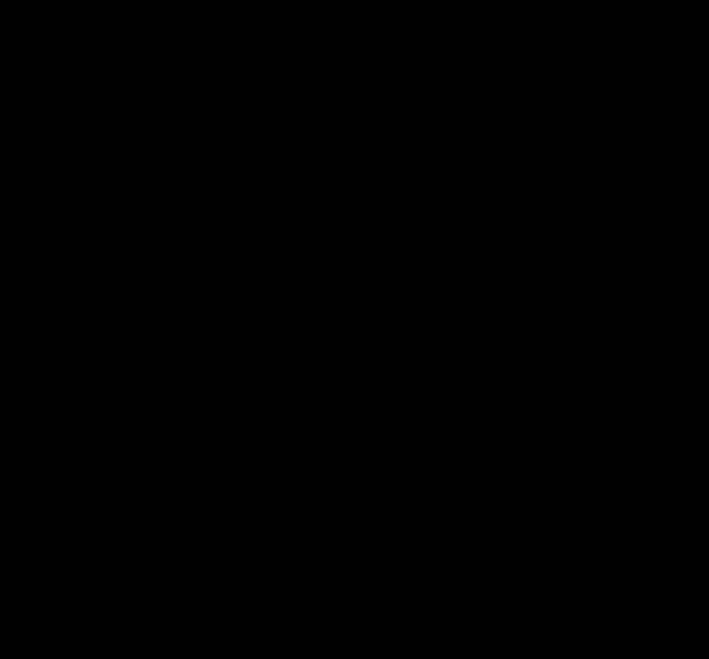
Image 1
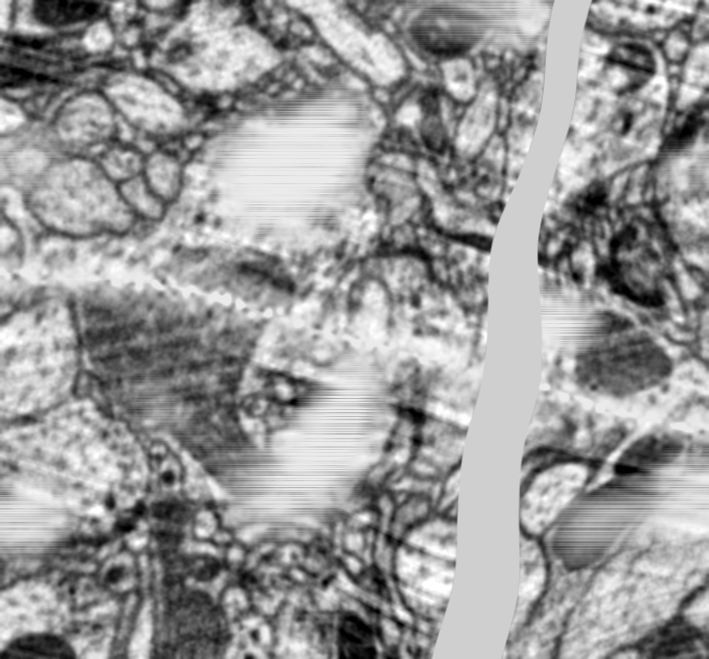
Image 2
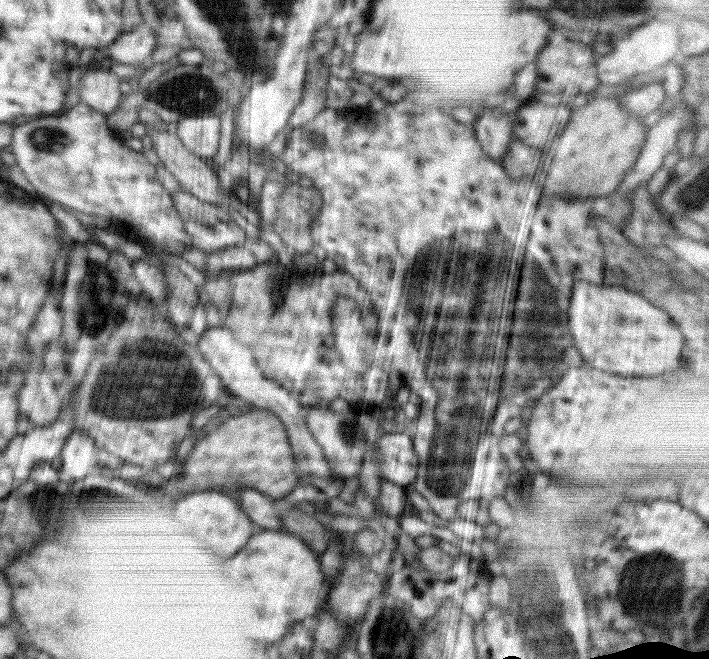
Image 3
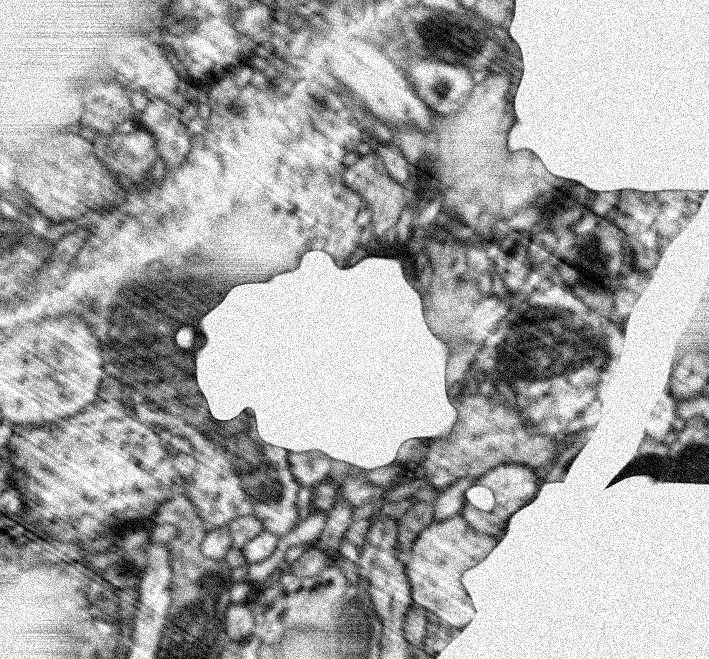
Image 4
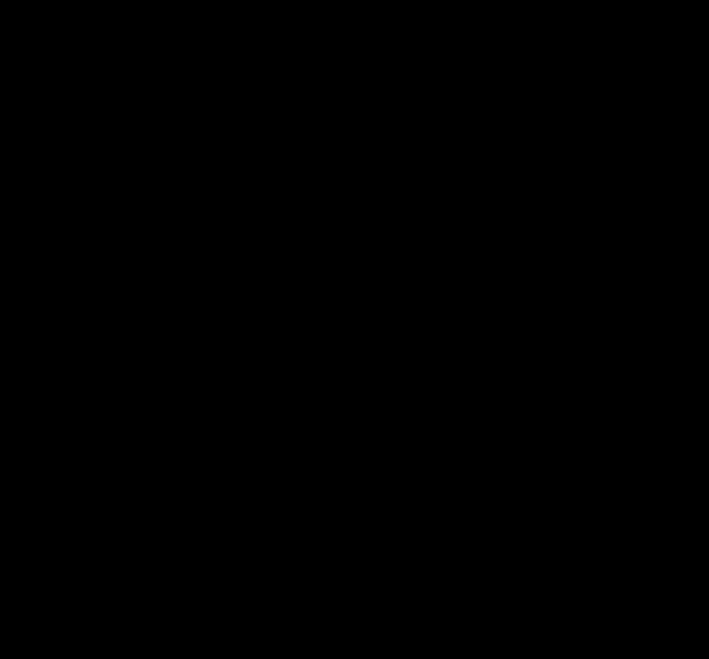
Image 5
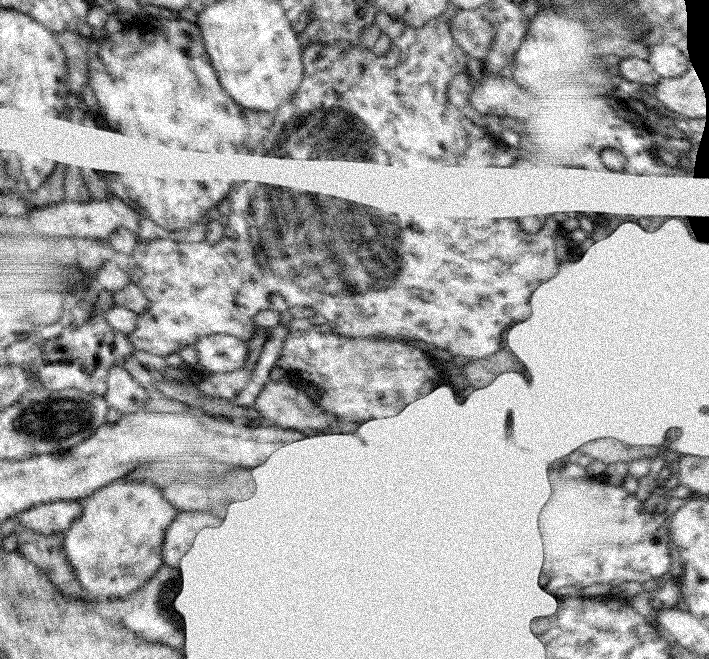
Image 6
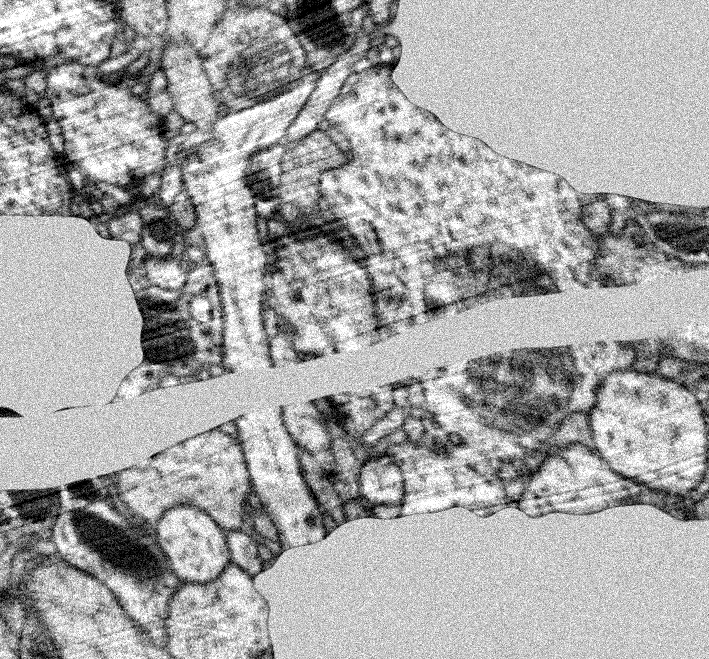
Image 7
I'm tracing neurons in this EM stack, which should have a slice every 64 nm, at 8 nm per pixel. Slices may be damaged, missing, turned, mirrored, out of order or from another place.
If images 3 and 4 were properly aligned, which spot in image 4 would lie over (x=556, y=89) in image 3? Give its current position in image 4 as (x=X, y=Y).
(x=112, y=119)

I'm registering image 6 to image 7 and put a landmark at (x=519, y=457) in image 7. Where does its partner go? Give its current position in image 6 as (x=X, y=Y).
(x=231, y=218)

